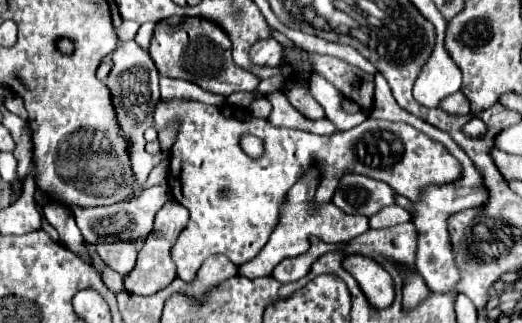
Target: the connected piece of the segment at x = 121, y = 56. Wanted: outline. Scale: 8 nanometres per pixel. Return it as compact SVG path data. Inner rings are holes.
M135 40L121 42L115 48L111 58L115 64L113 64L113 70L109 72L107 86L111 88L113 104L119 112L119 124L121 124L123 132L127 132L127 136L131 136L131 166L137 176L135 190L139 194L143 180L147 180L147 152L145 152L143 132L153 124L153 108L159 100L159 86L153 86L153 76L159 76L159 74L157 74L157 68L155 68L149 52L143 50Z

